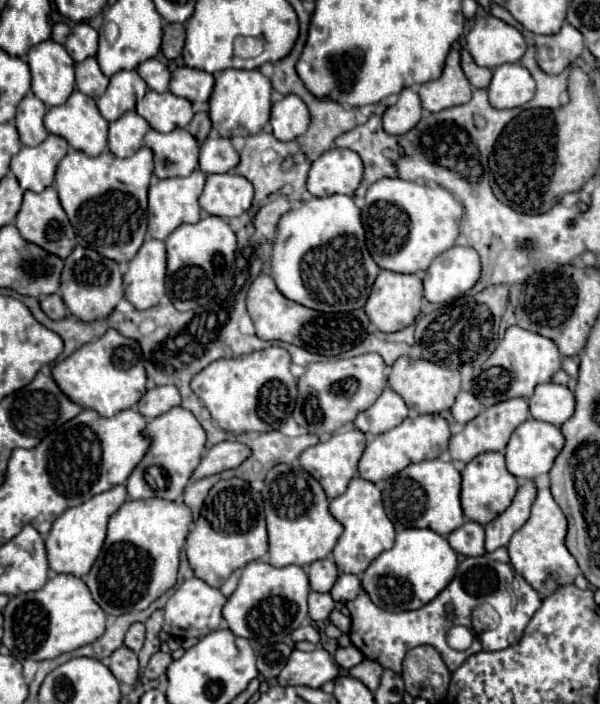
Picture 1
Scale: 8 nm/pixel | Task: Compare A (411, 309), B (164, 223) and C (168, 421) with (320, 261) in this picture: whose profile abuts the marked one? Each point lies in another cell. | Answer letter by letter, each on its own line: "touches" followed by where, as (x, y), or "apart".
A: touches (370, 288)
B: apart
C: apart

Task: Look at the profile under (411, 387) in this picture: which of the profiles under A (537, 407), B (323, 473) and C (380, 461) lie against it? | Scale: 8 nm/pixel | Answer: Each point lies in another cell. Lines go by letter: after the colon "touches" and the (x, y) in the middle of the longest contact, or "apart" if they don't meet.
A: apart
B: apart
C: touches (426, 413)

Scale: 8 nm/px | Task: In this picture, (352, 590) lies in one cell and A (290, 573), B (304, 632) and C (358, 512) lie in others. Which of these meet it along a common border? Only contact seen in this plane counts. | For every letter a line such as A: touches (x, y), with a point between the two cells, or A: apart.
A: apart
B: apart
C: touches (349, 573)

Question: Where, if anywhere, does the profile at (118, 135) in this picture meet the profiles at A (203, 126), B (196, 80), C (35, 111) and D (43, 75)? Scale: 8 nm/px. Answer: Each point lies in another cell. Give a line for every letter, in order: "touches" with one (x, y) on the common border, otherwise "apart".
A: apart
B: apart
C: apart
D: apart

